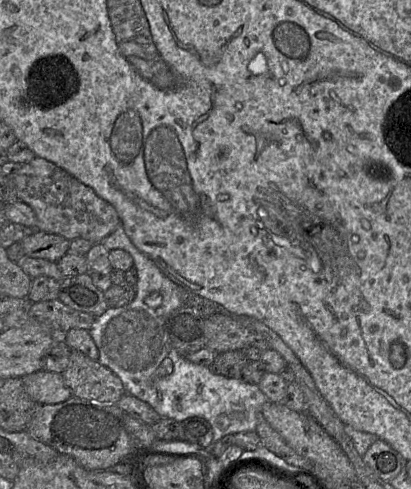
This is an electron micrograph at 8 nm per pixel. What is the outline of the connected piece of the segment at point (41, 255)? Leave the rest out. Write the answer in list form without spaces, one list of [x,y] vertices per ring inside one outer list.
[[[35,231],[23,239],[22,246],[27,257],[57,263],[68,253],[70,241],[57,234]]]

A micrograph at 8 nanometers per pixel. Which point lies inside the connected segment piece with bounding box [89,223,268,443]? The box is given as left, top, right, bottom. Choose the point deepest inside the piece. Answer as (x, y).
(132, 341)

